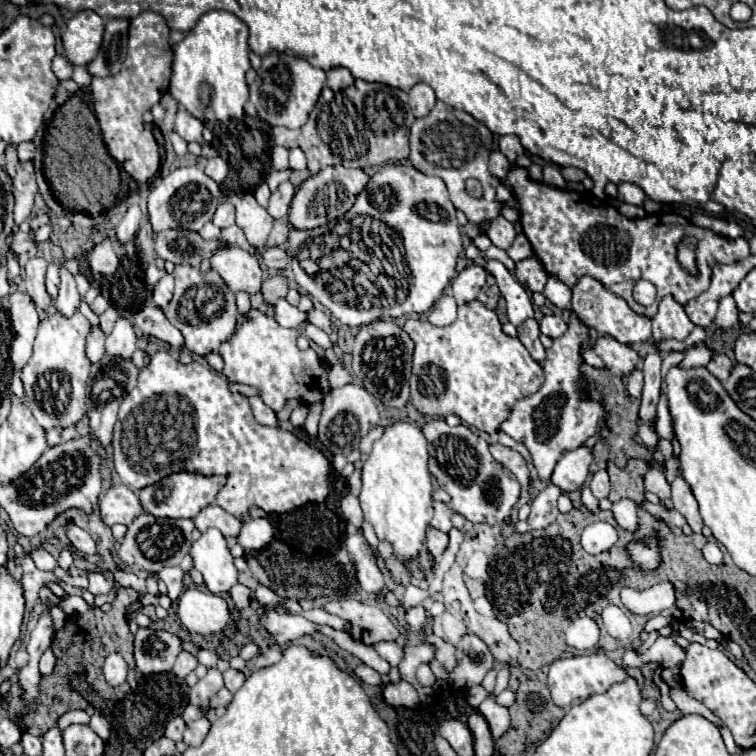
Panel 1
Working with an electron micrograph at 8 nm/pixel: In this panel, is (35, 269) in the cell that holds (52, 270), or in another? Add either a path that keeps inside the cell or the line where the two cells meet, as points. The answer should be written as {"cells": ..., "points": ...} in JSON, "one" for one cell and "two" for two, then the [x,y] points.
{"cells":"two","points":[[48,262],[48,268],[46,270],[45,276],[45,285],[46,291],[48,292],[50,297],[52,297],[53,300]]}

